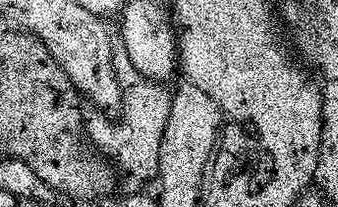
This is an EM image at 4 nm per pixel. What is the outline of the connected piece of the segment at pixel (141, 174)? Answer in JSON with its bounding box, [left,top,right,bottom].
[87,55,170,181]

